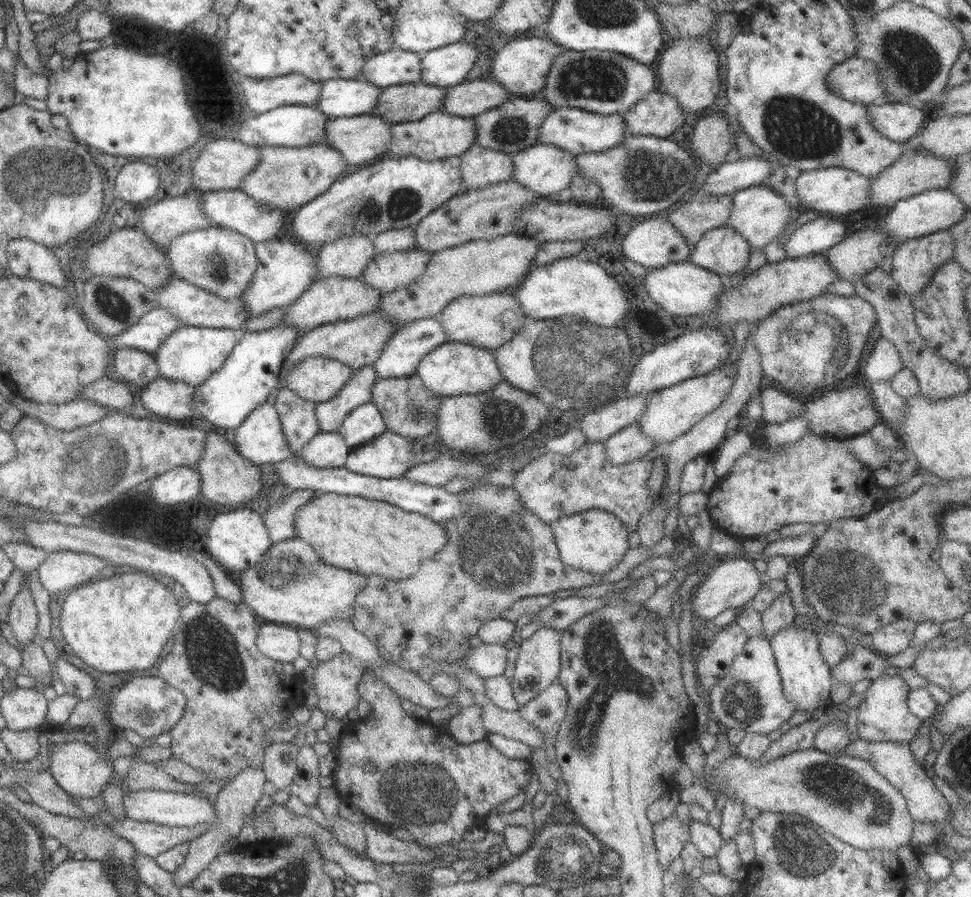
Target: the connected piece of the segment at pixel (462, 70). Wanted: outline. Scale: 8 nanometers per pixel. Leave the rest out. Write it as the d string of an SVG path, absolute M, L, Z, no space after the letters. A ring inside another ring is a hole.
M457 41L423 54L420 80L443 88L457 86L467 80L467 72L477 60L477 48Z

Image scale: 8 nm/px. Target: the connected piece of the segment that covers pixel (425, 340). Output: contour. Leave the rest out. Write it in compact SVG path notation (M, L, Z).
M437 317L415 319L393 333L371 366L379 379L409 377L415 375L417 365L425 354L447 341L448 336Z

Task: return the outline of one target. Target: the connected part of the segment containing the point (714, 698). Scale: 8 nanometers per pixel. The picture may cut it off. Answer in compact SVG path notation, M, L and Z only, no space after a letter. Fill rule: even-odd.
M751 638L732 659L728 675L707 694L713 719L724 729L768 735L779 729L794 713L794 704L785 698L771 646L765 638Z

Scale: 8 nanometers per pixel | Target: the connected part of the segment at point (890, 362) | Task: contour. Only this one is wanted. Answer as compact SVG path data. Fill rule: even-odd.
M879 337L871 350L865 365L861 367L860 372L863 372L863 380L889 383L893 376L895 376L903 367L897 349L886 338Z

